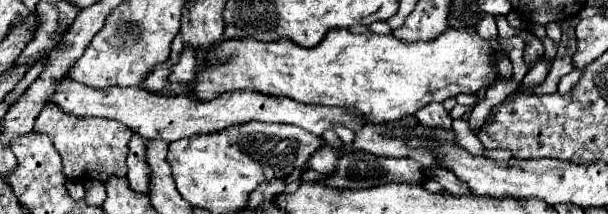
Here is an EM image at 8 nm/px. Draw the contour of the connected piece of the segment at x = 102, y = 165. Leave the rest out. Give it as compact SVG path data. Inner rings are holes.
M45 104L41 114L35 120L35 130L43 132L51 138L53 146L63 158L63 172L71 180L101 180L105 182L111 174L125 176L127 174L127 144L131 138L131 128L125 128L121 122L115 120L101 120L101 118L81 118L69 116L61 112L57 104Z

